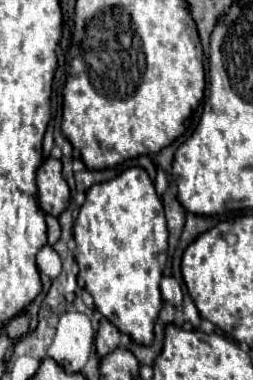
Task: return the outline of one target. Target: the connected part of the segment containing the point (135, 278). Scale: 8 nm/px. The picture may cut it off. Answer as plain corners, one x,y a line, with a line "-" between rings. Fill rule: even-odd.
131,166
113,180
93,184
87,190
85,204
79,208
73,234
77,242
75,260
79,266
79,276
85,280
85,290
93,296
95,308
135,342
151,344
153,324
163,306
159,282
167,262
167,226
161,198
157,196
149,174
141,166

